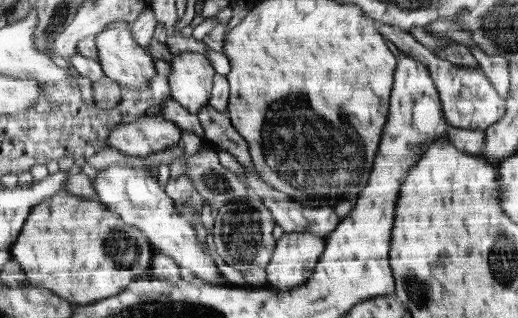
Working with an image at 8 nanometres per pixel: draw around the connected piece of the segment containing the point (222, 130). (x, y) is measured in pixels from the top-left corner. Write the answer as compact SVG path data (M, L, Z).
M210 105L201 109L197 115L205 131L205 140L213 143L218 151L227 151L235 156L244 167L249 167L253 173L257 173L250 150L243 136L237 132L230 122L228 115L215 111Z

